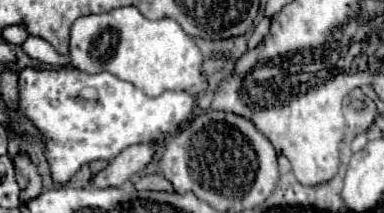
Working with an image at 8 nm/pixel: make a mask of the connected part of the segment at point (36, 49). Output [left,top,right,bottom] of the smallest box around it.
[21,35,69,65]

